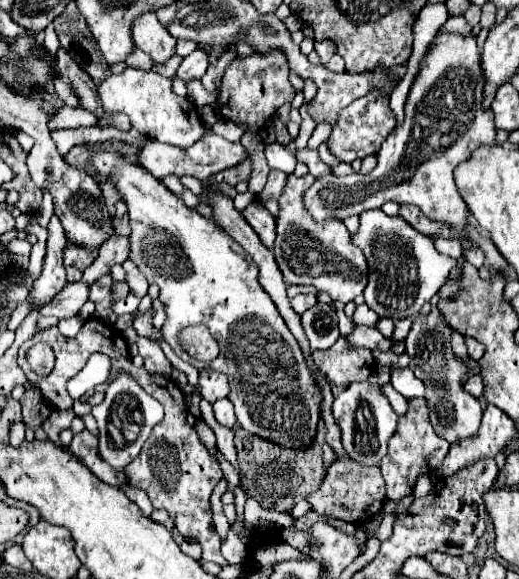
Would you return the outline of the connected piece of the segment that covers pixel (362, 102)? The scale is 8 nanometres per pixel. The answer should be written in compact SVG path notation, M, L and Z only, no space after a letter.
M379 89L369 91L367 95L355 99L351 105L347 105L337 123L333 125L333 133L327 139L327 147L331 155L335 155L343 163L353 163L355 159L365 159L367 155L377 155L381 141L391 133L391 129L397 125L395 115L389 107L389 95L385 95Z

